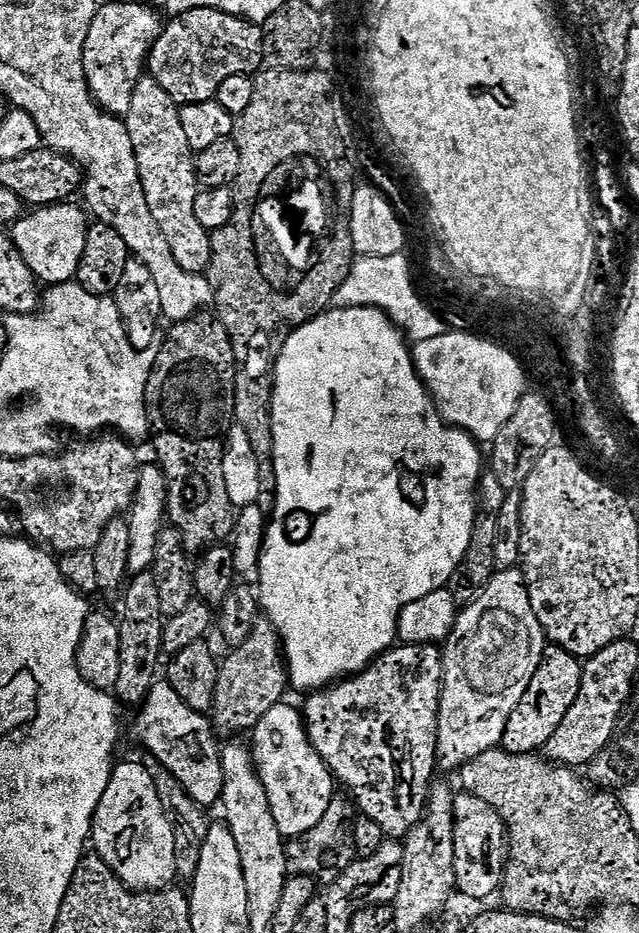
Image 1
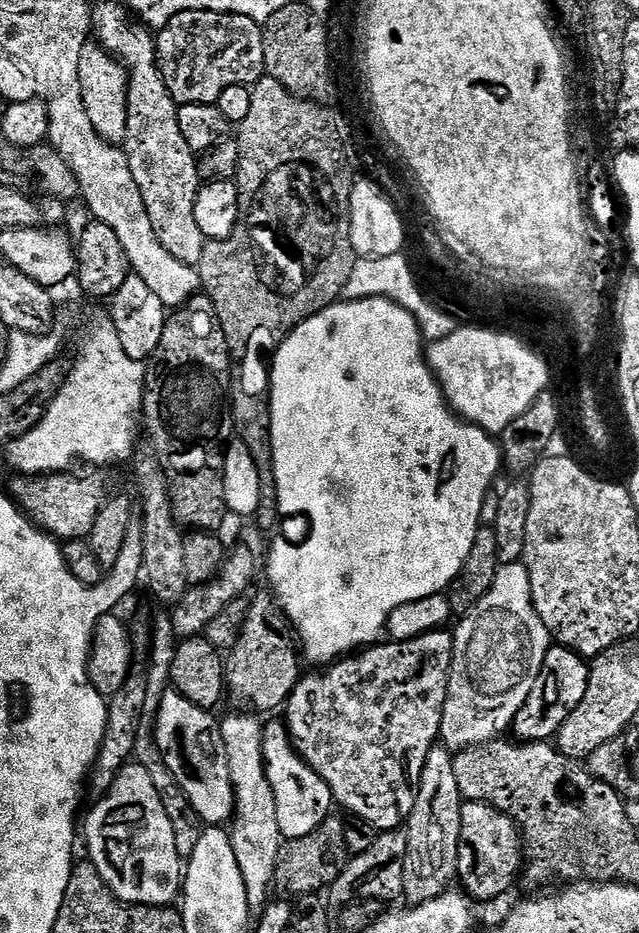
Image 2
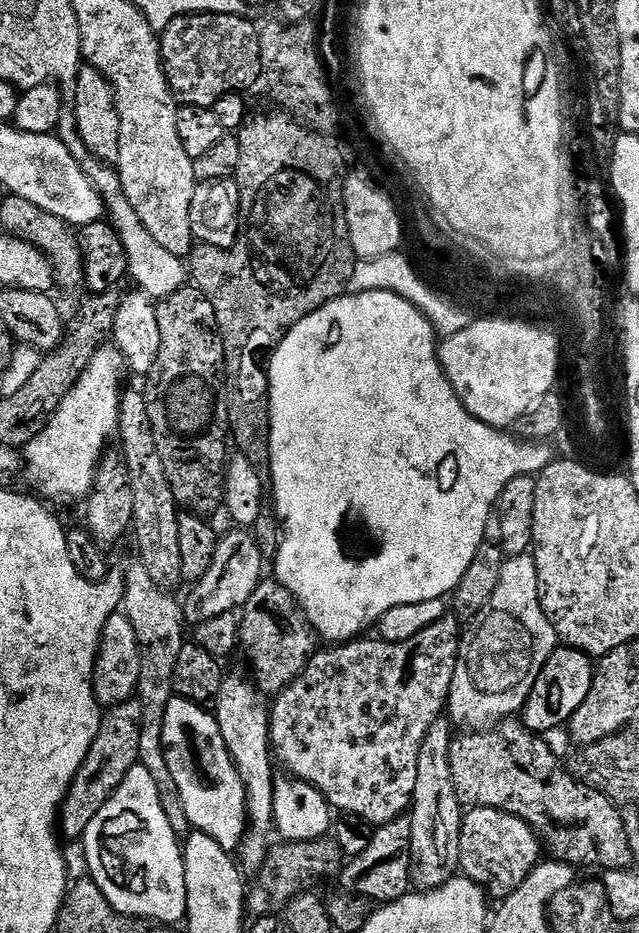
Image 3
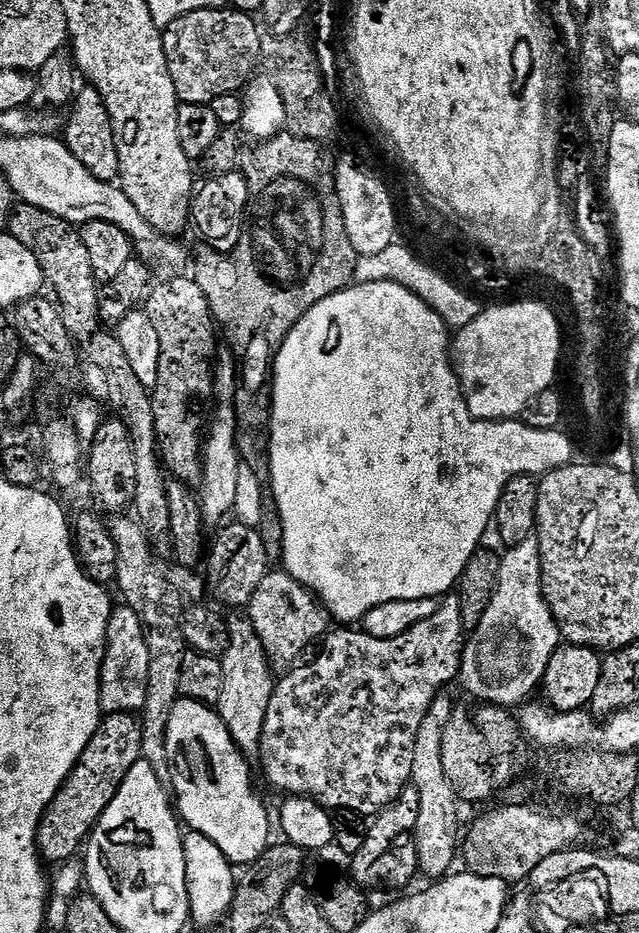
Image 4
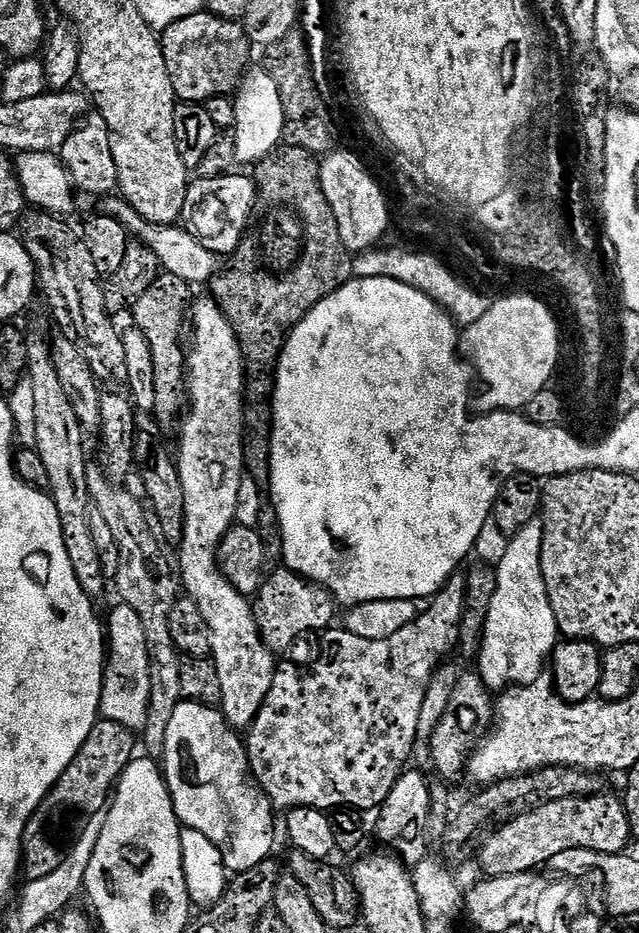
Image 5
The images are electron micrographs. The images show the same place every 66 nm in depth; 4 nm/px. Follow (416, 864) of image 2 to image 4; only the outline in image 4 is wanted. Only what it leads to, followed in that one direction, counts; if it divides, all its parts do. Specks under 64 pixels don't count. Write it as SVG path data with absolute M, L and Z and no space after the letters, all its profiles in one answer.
M443 692L436 696L434 702L430 704L430 708L426 712L425 718L422 720L421 726L418 728L418 735L414 744L414 759L411 766L411 785L419 792L419 814L418 826L416 827L416 849L419 854L419 871L430 877L430 880L443 879L451 873L454 858L458 856L460 846L460 832L458 836L458 808L459 801L453 788L448 780L448 776L444 774L442 763L442 737L448 721L450 720L455 708L455 701L448 696L449 693Z

